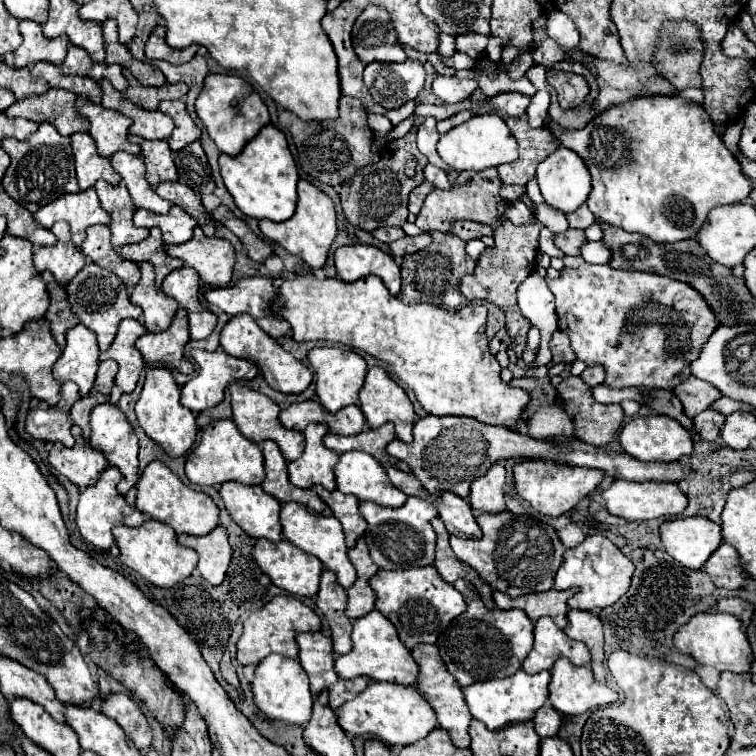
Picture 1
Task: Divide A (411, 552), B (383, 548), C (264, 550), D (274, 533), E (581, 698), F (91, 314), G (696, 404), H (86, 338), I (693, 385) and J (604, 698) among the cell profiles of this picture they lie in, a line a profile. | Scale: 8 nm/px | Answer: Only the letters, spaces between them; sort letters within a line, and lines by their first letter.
A B
C
D
E J
F
G I
H

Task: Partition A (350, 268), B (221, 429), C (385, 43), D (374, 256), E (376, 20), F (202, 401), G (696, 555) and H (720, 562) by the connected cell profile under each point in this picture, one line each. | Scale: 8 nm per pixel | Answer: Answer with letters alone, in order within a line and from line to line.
A D
B
C E
F
G
H

